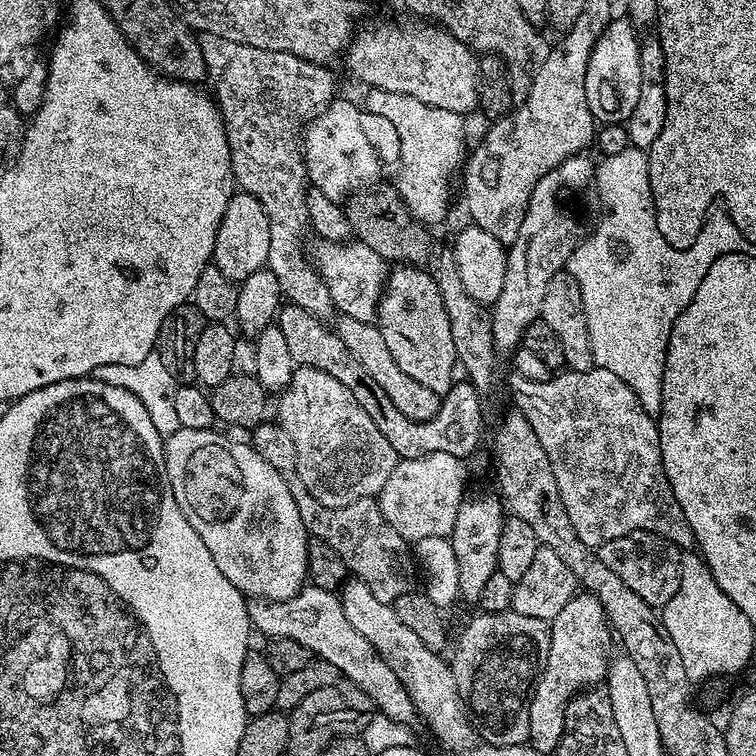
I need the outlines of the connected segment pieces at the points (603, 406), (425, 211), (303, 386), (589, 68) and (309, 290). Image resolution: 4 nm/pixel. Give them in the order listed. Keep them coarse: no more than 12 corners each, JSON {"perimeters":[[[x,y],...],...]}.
{"perimeters":[[[595,366],[520,380],[515,407],[592,548],[691,549],[660,433]],[[372,90],[400,139],[399,199],[432,226],[466,156],[461,113]],[[293,371],[278,422],[322,508],[379,497],[398,457],[328,372]],[[613,18],[586,66],[593,121],[624,124],[640,88],[637,29]],[[197,35],[229,171],[263,208],[268,264],[299,311],[334,305],[300,253],[302,115],[333,74]]]}

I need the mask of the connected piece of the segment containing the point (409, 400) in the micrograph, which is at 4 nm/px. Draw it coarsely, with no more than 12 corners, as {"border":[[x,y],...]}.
{"border":[[341,314],[334,330],[404,417],[441,397],[394,362],[375,323]]}

